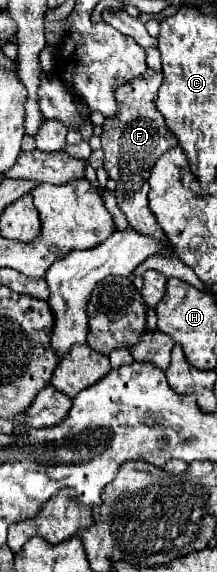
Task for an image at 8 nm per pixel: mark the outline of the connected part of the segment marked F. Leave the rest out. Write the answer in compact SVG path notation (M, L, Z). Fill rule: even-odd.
M146 70L142 76L136 76L134 80L118 86L114 90L114 96L118 100L118 114L106 118L104 132L102 132L102 150L106 154L104 168L108 170L108 176L116 180L116 200L118 208L126 214L130 226L138 232L146 232L148 236L156 236L158 240L164 240L164 232L156 222L156 216L148 208L148 178L150 168L154 166L154 160L162 156L166 150L178 146L176 136L168 130L164 118L156 110L156 98L158 88L162 84L162 72Z

